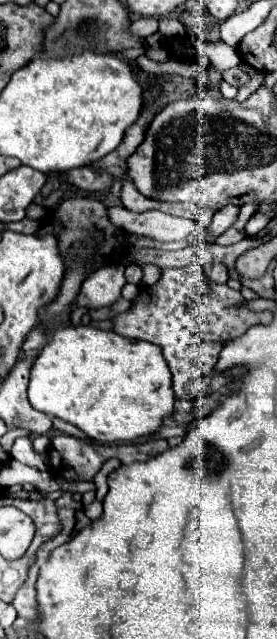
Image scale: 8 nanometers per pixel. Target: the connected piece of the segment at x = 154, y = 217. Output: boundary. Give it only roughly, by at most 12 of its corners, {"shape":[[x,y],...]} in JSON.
{"shape":[[124,206],[108,210],[112,224],[158,242],[186,240],[204,226],[160,210],[132,212]]}

